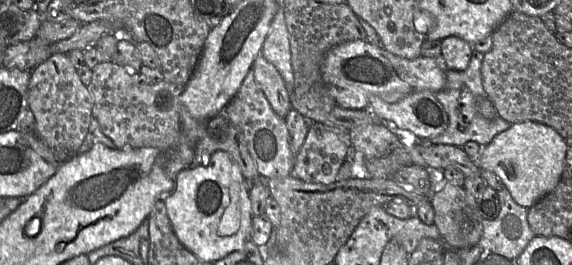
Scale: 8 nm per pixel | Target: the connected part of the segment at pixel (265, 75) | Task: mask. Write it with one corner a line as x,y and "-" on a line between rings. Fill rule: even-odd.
259,55
254,61
253,72
272,109
280,117
286,118
293,107
279,71
263,55

